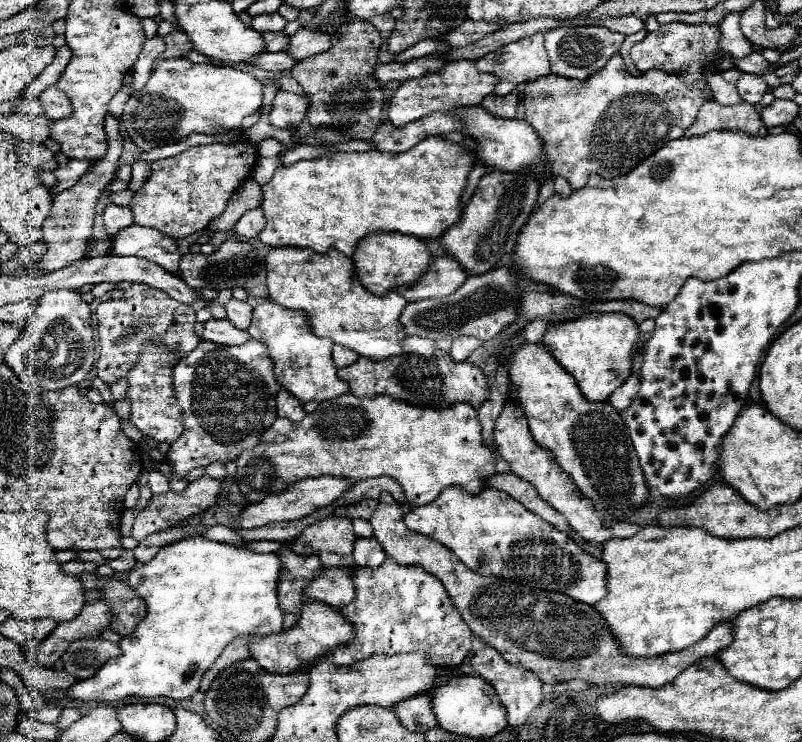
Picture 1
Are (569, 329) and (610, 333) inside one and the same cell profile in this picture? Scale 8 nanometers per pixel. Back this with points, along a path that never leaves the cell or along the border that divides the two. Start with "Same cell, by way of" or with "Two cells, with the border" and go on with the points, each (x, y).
Same cell, by way of (586, 331)

